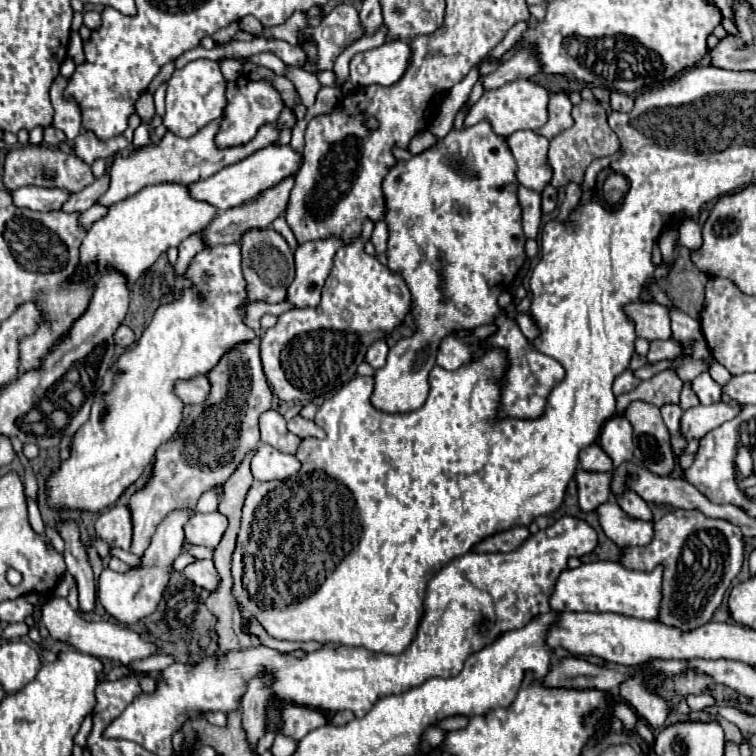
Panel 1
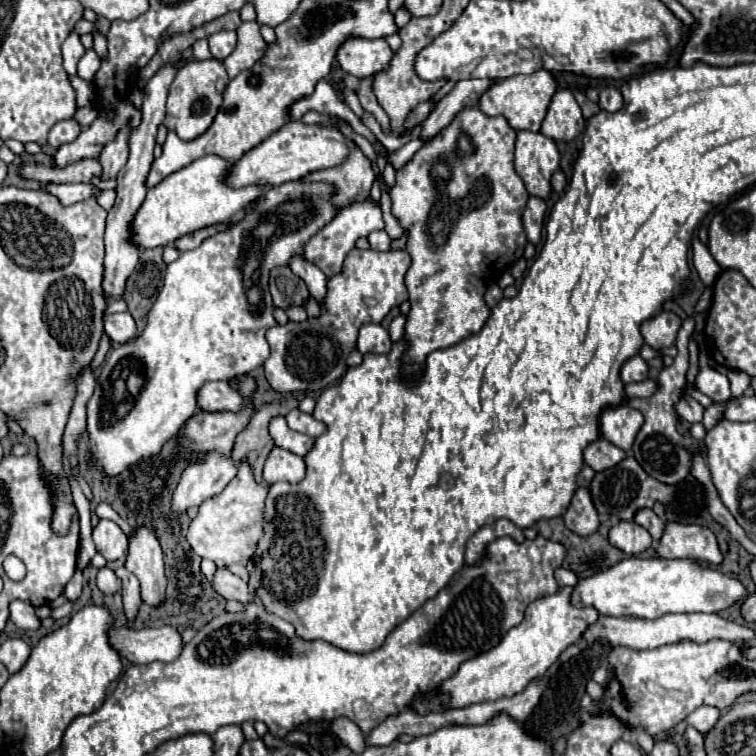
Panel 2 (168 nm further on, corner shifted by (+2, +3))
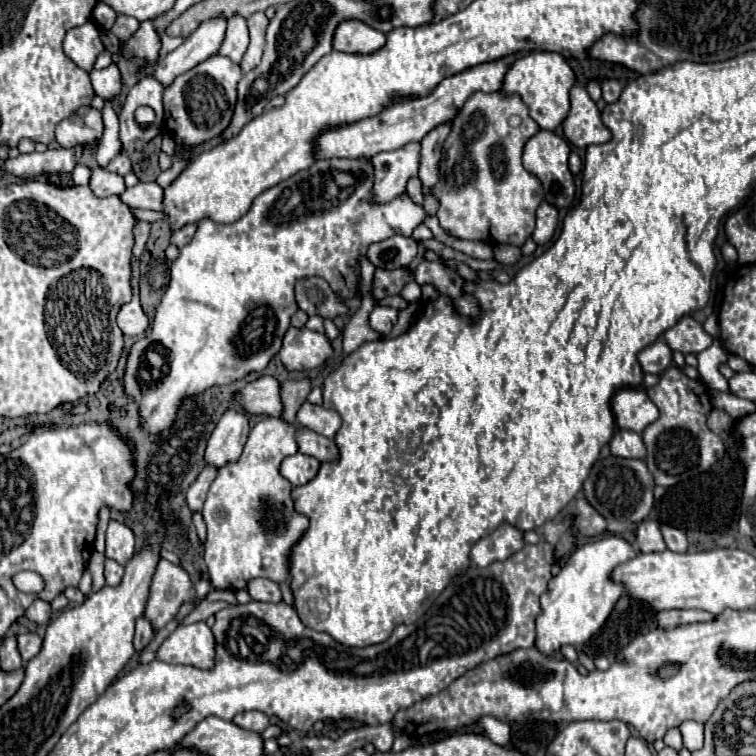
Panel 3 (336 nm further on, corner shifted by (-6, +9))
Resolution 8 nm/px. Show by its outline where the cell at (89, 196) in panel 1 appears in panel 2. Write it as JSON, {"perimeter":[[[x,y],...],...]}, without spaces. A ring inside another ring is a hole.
{"perimeter":[[[124,126],[118,130],[116,138],[104,146],[98,160],[104,164],[104,176],[102,178],[114,178],[118,170],[128,160],[128,138],[130,138],[130,126]]]}

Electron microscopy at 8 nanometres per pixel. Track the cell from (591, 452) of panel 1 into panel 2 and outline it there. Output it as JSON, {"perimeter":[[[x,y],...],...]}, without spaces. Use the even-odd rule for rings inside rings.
{"perimeter":[[[598,438],[584,450],[586,464],[592,466],[596,472],[600,472],[604,468],[612,468],[624,458],[626,458],[626,452],[618,446],[614,446],[612,442],[608,442],[606,438]]]}

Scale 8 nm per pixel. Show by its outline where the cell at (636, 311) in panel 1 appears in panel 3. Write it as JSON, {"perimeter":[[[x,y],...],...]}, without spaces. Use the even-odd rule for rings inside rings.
{"perimeter":[[[682,316],[676,326],[662,334],[662,340],[672,350],[680,350],[682,354],[698,354],[712,344],[712,338],[692,316]]]}

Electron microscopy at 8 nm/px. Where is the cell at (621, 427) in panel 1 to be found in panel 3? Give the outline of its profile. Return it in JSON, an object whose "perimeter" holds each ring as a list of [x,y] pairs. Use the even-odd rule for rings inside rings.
{"perimeter":[[[642,388],[620,390],[612,400],[612,412],[618,428],[642,434],[648,424],[658,418],[658,408]]]}

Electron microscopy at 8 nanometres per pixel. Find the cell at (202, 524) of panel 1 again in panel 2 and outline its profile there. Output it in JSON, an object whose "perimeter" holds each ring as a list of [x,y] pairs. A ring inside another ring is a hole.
{"perimeter":[[[248,460],[238,466],[236,478],[216,496],[200,504],[198,516],[190,522],[188,542],[200,558],[212,560],[218,568],[228,568],[232,564],[248,564],[256,552],[256,544],[264,534],[264,500],[268,496],[268,484],[254,480],[254,470]]]}

